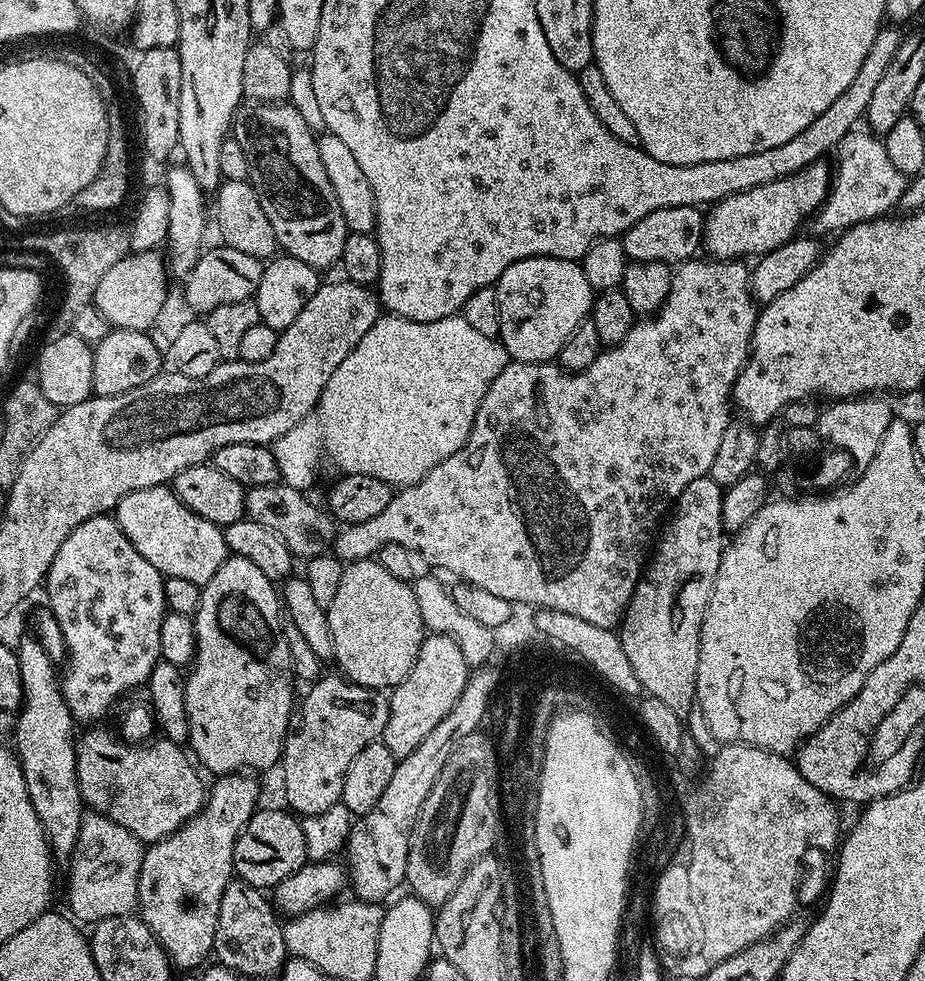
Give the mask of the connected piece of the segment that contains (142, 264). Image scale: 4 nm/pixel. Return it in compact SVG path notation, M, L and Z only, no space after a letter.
M159 251L132 252L114 262L114 266L102 274L102 282L98 282L98 290L94 290L92 303L112 328L148 332L168 300L168 280L170 272Z

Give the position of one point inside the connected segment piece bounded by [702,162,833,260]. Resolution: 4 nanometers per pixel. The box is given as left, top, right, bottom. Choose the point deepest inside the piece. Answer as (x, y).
(751, 223)

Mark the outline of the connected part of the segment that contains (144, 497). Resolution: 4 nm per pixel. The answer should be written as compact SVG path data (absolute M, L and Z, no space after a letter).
M163 484L126 494L115 506L114 519L122 534L130 538L134 550L138 550L138 554L142 554L142 558L165 578L186 578L186 582L206 585L230 555L223 527L194 514L171 487Z

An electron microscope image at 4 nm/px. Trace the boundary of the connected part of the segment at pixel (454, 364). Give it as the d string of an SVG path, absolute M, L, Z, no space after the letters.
M462 314L438 318L438 322L414 322L401 316L381 315L380 319L374 322L374 326L370 326L370 330L366 330L366 334L362 334L362 342L358 342L358 346L354 346L354 350L350 350L350 354L346 354L346 358L342 358L338 370L334 370L334 374L330 374L330 382L326 382L316 407L307 416L303 416L293 428L286 430L286 434L282 434L278 439L272 441L270 447L278 462L280 480L286 486L304 492L315 482L316 471L319 470L320 463L324 459L328 459L334 467L341 468L339 470L341 473L370 474L370 478L378 478L382 482L391 484L396 490L407 488L409 484L417 484L427 472L434 470L434 466L438 466L438 462L442 462L446 458L450 458L450 454L462 450L462 446L474 426L478 406L482 406L482 398L486 398L486 390L490 390L490 382L494 382L494 378L498 378L498 374L502 374L502 370L509 362L508 352L500 340L486 338L486 334L474 330L474 326L470 326L470 322L466 322L466 318Z

